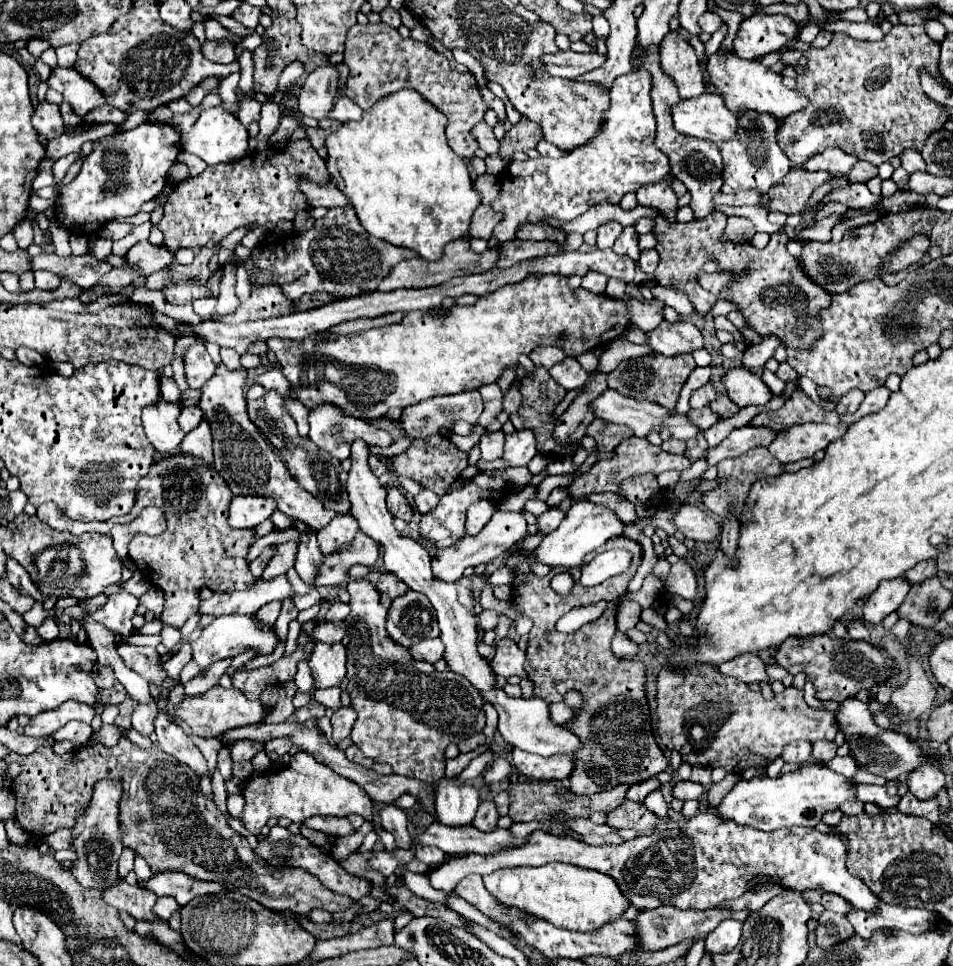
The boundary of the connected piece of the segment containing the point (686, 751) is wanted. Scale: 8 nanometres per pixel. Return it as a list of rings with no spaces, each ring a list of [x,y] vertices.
[[[699,665],[687,671],[667,671],[659,673],[657,681],[657,731],[661,743],[669,751],[679,751],[683,761],[691,765],[707,765],[707,767],[727,767],[731,773],[741,773],[747,767],[765,769],[773,763],[783,747],[795,739],[833,739],[837,735],[837,717],[829,709],[815,709],[805,703],[803,689],[787,687],[783,693],[775,695],[775,699],[765,701],[759,691],[751,691],[747,683],[721,675],[715,669],[707,669],[707,665]]]

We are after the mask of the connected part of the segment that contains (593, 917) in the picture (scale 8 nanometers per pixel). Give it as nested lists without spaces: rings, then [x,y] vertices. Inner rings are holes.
[[[547,863],[541,867],[513,867],[501,869],[483,877],[487,891],[503,905],[519,907],[533,913],[539,919],[553,923],[555,927],[595,933],[605,923],[613,923],[629,909],[629,899],[619,891],[615,881],[605,873],[567,865]]]

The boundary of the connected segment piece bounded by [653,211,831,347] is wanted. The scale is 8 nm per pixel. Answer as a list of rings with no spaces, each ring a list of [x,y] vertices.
[[[713,211],[711,215],[703,217],[703,219],[695,219],[691,223],[679,223],[679,221],[669,221],[665,215],[657,215],[655,217],[655,227],[653,233],[657,235],[657,251],[661,255],[659,267],[655,271],[655,279],[659,285],[679,285],[685,293],[689,293],[689,299],[695,305],[695,311],[699,315],[705,315],[711,311],[711,307],[715,305],[715,297],[713,293],[709,293],[707,289],[703,289],[699,285],[699,271],[703,269],[703,265],[707,261],[715,261],[719,265],[719,269],[731,269],[731,281],[727,283],[727,287],[721,289],[721,297],[727,297],[729,301],[735,301],[739,305],[739,313],[743,313],[743,317],[747,319],[747,323],[759,333],[759,335],[777,335],[781,337],[781,341],[787,347],[807,347],[811,345],[811,341],[815,341],[815,337],[819,337],[819,317],[817,311],[823,309],[823,305],[829,305],[831,295],[817,285],[811,277],[807,277],[803,265],[787,251],[787,241],[789,237],[785,233],[773,233],[771,241],[763,247],[757,249],[751,243],[735,243],[735,241],[721,241],[725,227],[727,227],[727,215]]]

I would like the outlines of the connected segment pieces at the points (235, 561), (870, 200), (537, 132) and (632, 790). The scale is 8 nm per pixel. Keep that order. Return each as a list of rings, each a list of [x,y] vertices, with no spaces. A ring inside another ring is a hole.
[[[175,453],[151,465],[151,471],[137,483],[137,501],[125,517],[113,517],[107,521],[73,521],[53,503],[37,507],[37,517],[53,529],[69,531],[73,535],[90,532],[110,535],[112,523],[131,523],[147,505],[155,505],[165,511],[165,533],[159,537],[135,535],[129,543],[129,557],[149,583],[165,593],[161,621],[179,629],[193,615],[193,609],[199,609],[199,591],[203,587],[213,591],[245,590],[256,582],[245,561],[249,545],[253,543],[251,529],[227,529],[227,509],[231,499],[227,485],[219,481],[219,475],[211,469],[211,465],[203,465],[193,457]]]
[[[853,183],[853,185],[849,185],[849,187],[831,191],[831,193],[823,199],[823,203],[829,203],[829,201],[839,201],[839,203],[851,207],[851,209],[859,209],[859,207],[867,209],[867,207],[871,207],[871,205],[877,205],[877,203],[881,201],[881,195],[873,195],[873,193],[867,189],[867,185],[863,185],[863,183]]]
[[[523,117],[517,125],[513,125],[507,135],[501,139],[501,155],[511,159],[511,155],[515,151],[527,151],[527,149],[535,149],[537,141],[543,137],[539,125],[535,125],[533,121],[527,121],[527,117]]]
[[[657,779],[641,781],[639,785],[631,785],[631,787],[627,789],[627,799],[641,803],[641,801],[643,801],[651,791],[655,791],[655,789],[659,789],[659,781],[657,781]]]

